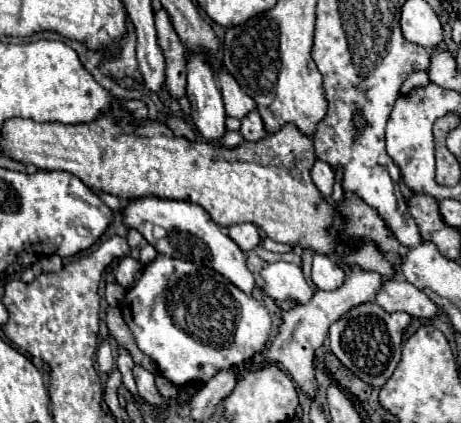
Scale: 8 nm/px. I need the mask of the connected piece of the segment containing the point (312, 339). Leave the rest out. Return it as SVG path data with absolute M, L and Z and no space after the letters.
M361 267L351 269L349 277L345 279L345 283L339 289L335 289L335 291L317 291L309 303L295 305L293 309L285 311L281 329L279 329L271 349L257 353L251 361L255 361L255 363L263 363L263 361L269 361L269 359L279 361L293 375L293 379L303 387L303 391L309 397L315 397L317 395L317 383L315 383L315 375L313 375L313 357L315 357L315 351L323 345L329 327L339 317L343 317L349 309L353 309L361 303L373 301L377 297L377 293L381 291L385 281L387 279L381 273L365 271Z

